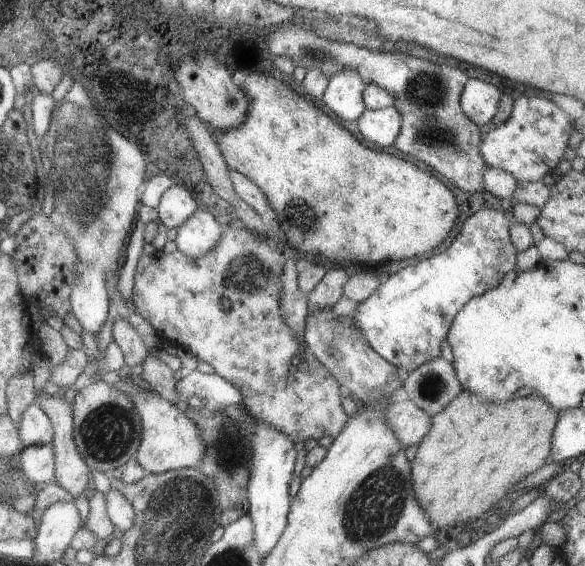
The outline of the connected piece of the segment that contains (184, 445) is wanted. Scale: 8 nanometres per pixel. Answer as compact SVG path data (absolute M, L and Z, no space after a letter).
M122 378L116 386L130 397L140 417L143 431L134 458L148 474L183 468L196 469L200 466L205 453L205 442L201 439L198 425L182 409L158 395L146 394L144 390L132 386L127 379Z

